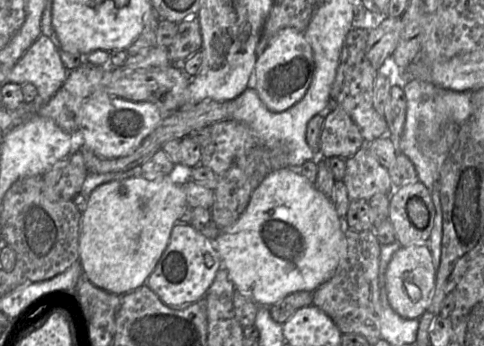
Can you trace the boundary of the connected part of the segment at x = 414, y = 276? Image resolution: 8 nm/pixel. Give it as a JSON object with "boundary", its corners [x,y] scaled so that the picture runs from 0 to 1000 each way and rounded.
{"boundary":[[[882,705],[829,711],[810,740],[798,783],[798,841],[808,890],[839,922],[866,922],[888,884],[901,821],[901,777]]]}

